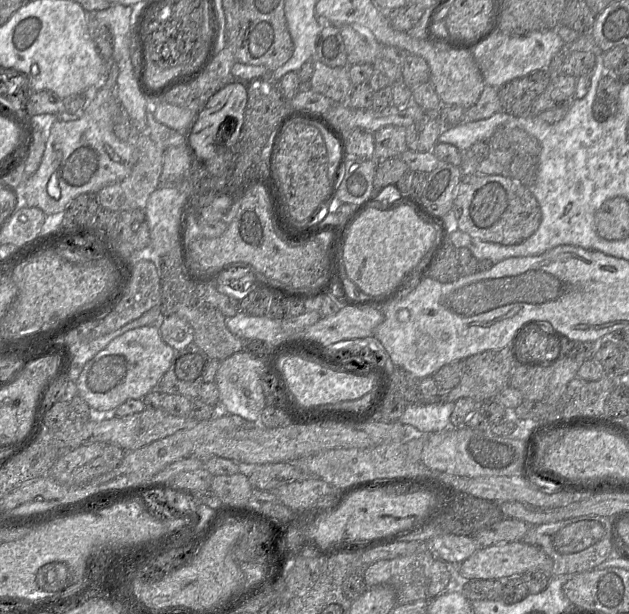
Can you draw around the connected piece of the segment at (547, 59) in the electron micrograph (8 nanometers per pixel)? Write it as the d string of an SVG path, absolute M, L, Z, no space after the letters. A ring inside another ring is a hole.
M557 30L535 31L522 36L497 31L470 52L479 67L485 84L501 87L511 80L547 68L563 45L564 41Z

